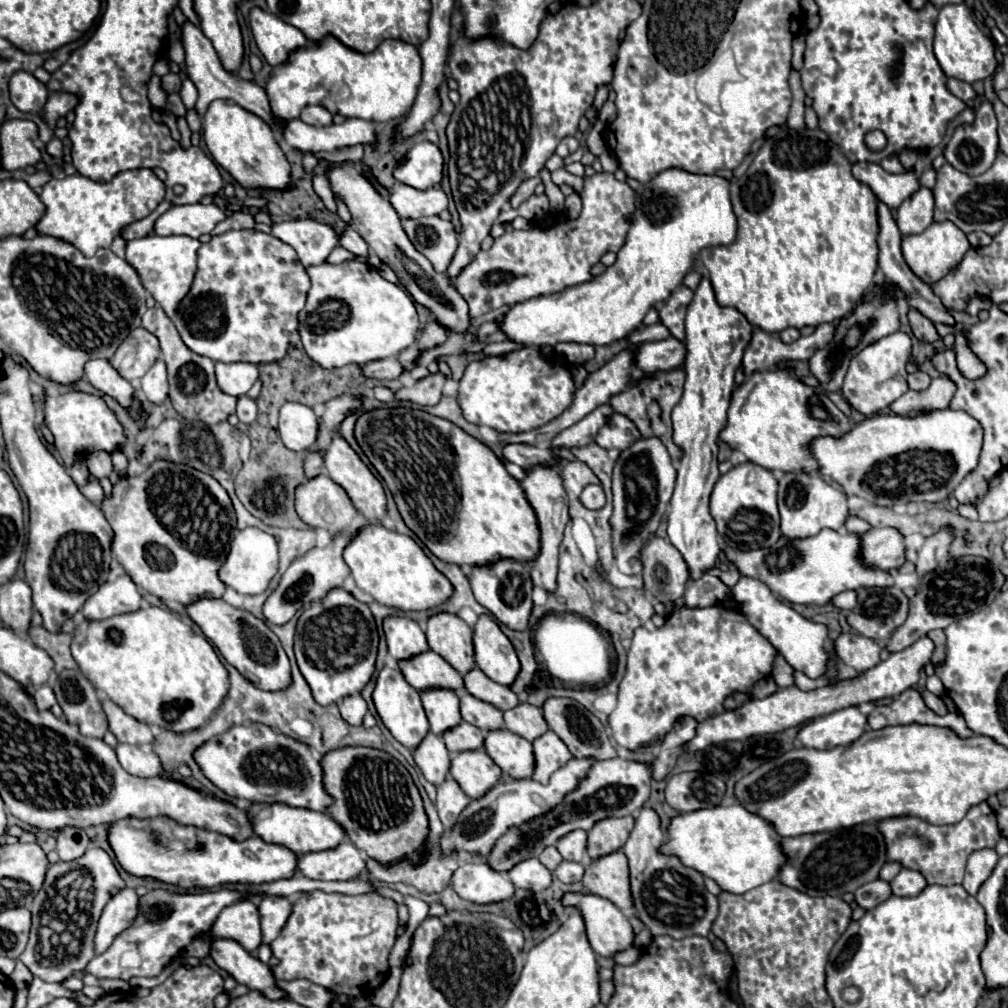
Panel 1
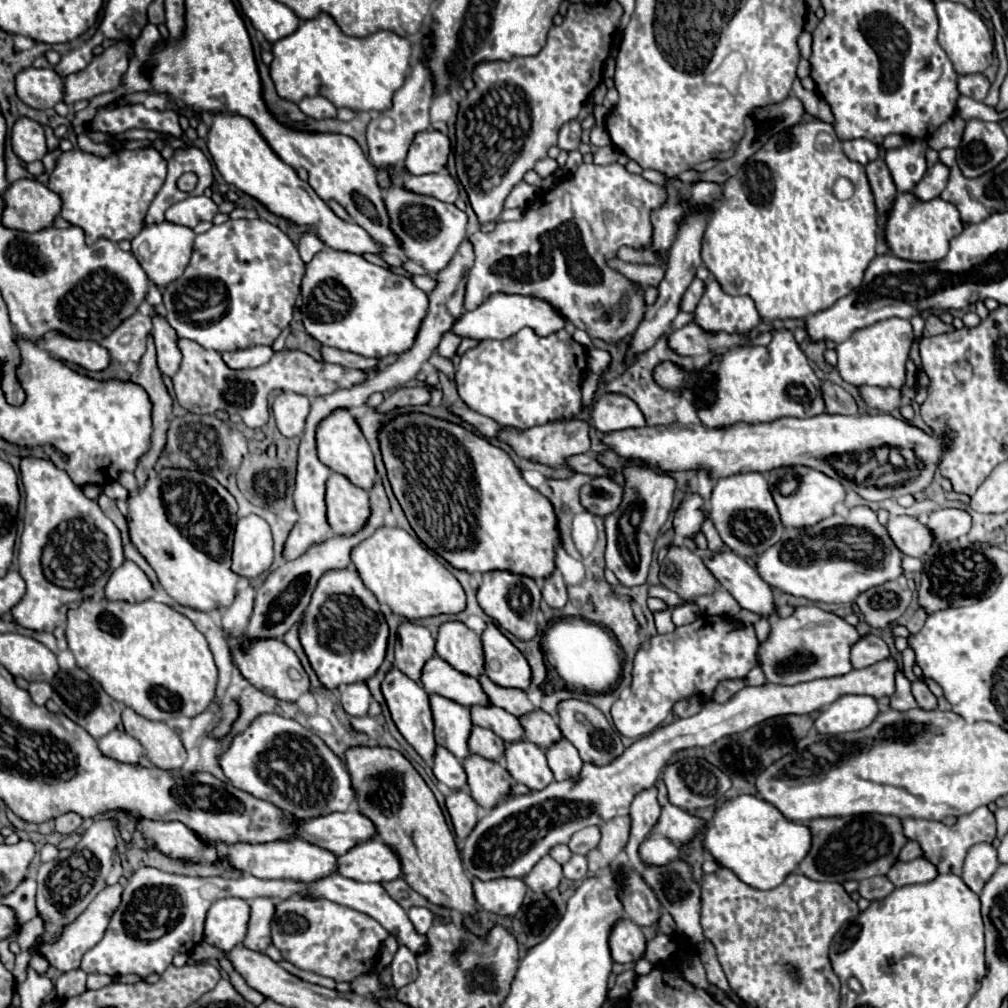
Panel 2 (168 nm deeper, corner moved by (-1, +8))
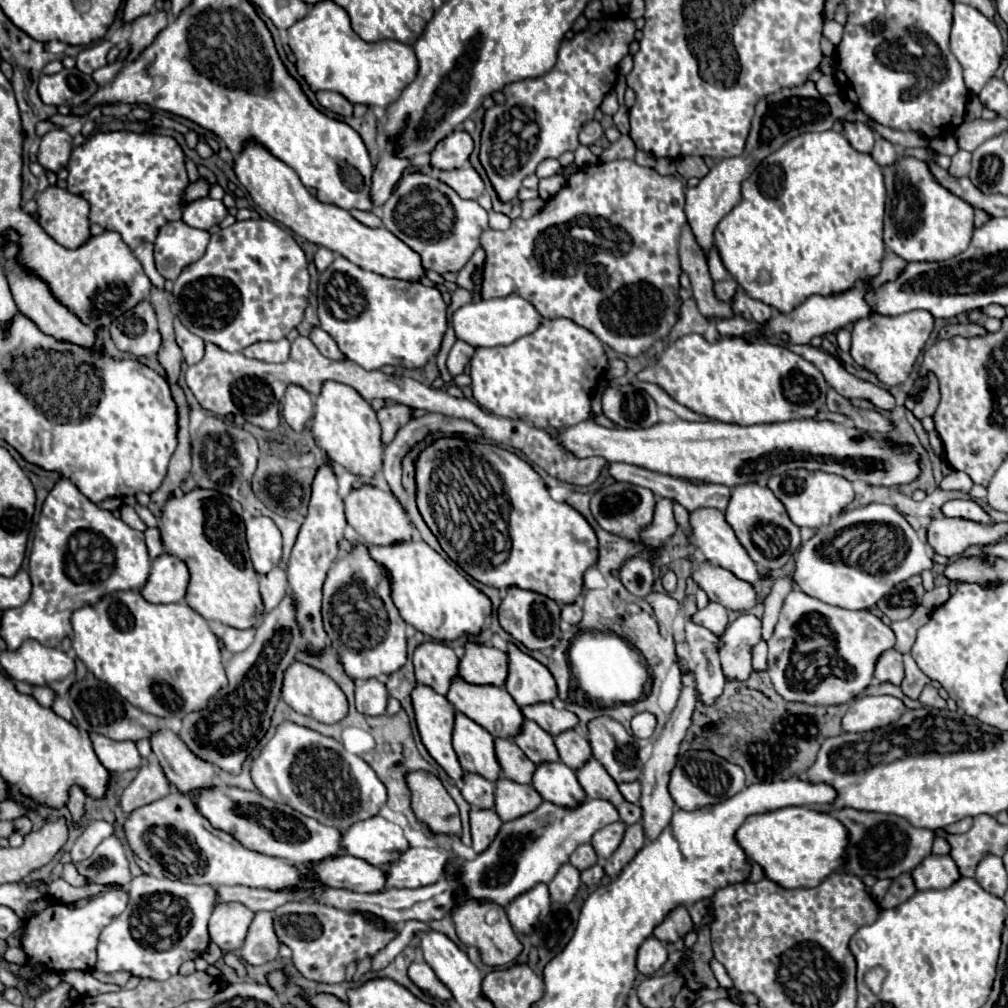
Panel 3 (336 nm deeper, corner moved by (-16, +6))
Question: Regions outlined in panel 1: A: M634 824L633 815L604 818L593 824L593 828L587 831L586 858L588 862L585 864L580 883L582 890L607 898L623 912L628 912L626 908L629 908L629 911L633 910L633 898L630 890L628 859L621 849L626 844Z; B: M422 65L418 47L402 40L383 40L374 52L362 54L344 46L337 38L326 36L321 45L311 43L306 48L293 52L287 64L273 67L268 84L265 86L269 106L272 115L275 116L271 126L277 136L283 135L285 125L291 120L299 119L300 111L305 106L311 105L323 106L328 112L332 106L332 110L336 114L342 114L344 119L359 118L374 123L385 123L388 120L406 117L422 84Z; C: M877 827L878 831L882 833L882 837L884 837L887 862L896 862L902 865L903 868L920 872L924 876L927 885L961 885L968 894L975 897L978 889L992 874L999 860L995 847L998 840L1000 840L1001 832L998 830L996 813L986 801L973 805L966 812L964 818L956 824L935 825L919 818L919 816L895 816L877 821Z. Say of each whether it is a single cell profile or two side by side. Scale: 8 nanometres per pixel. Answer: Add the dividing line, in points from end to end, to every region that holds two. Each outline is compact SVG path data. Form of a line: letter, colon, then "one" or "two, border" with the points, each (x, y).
A: two, border (620, 849), (609, 851), (588, 860)
B: one
C: two, border (994, 849), (992, 847), (976, 849), (967, 858), (961, 885)

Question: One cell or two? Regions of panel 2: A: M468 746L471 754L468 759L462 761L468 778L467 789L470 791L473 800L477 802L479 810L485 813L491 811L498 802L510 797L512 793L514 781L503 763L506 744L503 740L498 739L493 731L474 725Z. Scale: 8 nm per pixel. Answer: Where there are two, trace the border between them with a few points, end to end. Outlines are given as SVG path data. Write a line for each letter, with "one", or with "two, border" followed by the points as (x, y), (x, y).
A: two, border (471, 753), (476, 753), (494, 762), (502, 762)

